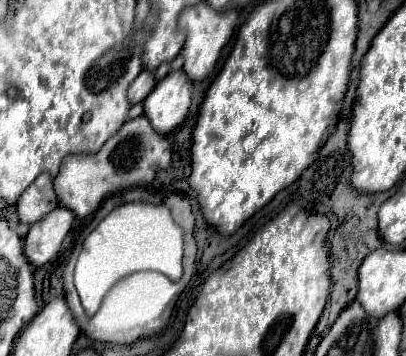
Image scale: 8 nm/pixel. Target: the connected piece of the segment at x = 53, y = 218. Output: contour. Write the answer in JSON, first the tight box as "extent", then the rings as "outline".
{"extent":[24,207,74,267],"outline":[[[56,207],[46,217],[30,225],[30,231],[24,239],[24,251],[34,267],[44,265],[58,255],[60,245],[72,227],[72,221],[74,213],[70,209]]]}

